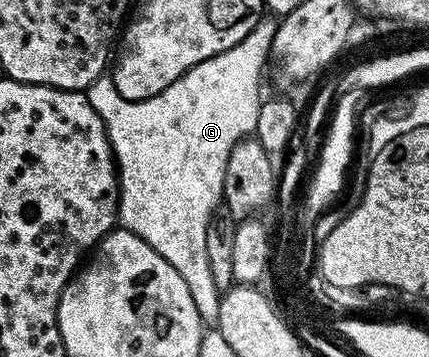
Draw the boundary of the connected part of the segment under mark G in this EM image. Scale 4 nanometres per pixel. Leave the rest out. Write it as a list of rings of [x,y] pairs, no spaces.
[[[269,20],[258,21],[242,41],[235,43],[235,47],[211,59],[203,59],[203,63],[188,69],[171,83],[171,87],[159,91],[159,95],[151,95],[151,99],[123,99],[123,95],[115,91],[115,83],[109,75],[96,77],[87,90],[91,107],[95,107],[99,119],[103,119],[117,163],[120,224],[141,236],[156,253],[167,259],[167,263],[171,263],[171,267],[175,267],[175,271],[179,271],[183,283],[187,283],[187,291],[191,291],[191,299],[195,299],[195,307],[205,319],[216,318],[223,296],[222,290],[215,287],[207,263],[207,227],[222,204],[223,175],[235,143],[256,131],[263,102],[261,72],[265,69],[265,60],[270,60],[277,30],[277,21]]]

